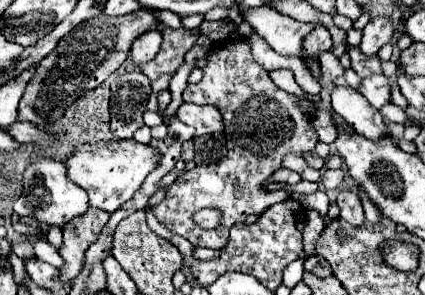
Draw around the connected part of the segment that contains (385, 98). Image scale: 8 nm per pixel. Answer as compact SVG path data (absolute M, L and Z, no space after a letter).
M369 76L361 82L361 86L357 88L357 92L367 98L367 102L373 108L381 108L385 104L391 102L391 88L387 84L385 76Z

